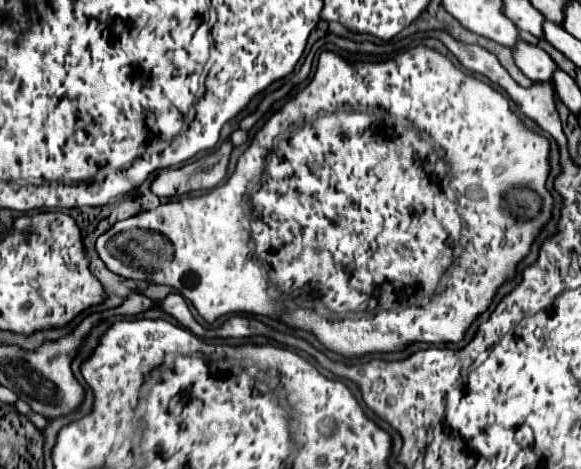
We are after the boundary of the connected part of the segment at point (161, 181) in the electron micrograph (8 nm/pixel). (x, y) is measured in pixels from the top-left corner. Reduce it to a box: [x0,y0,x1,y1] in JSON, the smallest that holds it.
[150,139,232,197]

